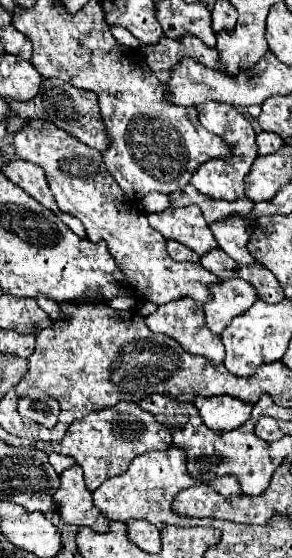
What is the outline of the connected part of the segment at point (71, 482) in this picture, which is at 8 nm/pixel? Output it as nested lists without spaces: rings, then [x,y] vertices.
[[[71,465],[61,473],[61,487],[55,495],[59,501],[59,513],[65,523],[87,525],[93,531],[107,533],[111,519],[107,519],[95,505],[91,491],[85,485],[83,469],[79,465]]]

